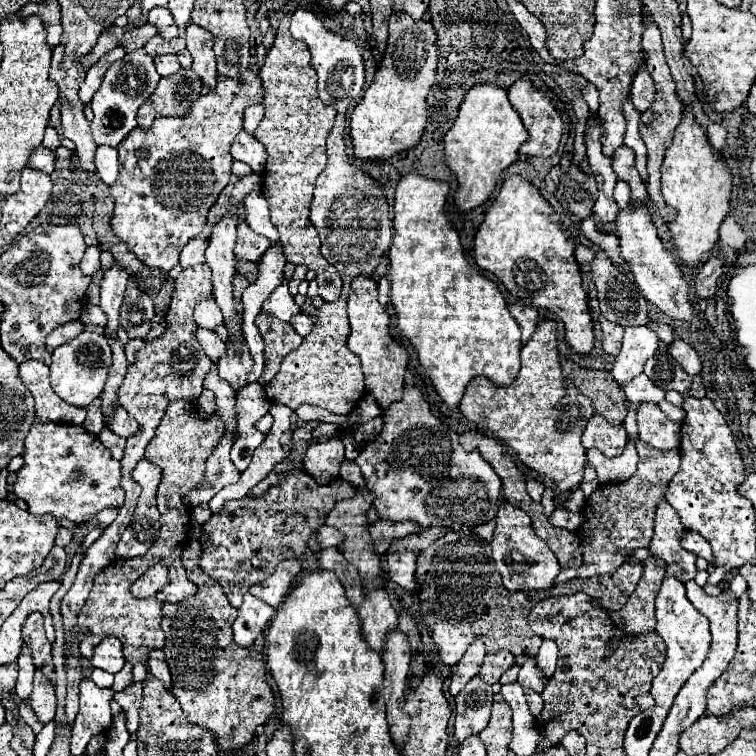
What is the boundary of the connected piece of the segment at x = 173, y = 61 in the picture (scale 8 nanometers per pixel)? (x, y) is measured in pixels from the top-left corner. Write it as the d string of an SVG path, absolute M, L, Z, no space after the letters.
M161 54L161 56L155 56L153 60L155 60L155 68L161 76L171 76L173 72L177 72L181 68L177 56L173 56L173 54Z

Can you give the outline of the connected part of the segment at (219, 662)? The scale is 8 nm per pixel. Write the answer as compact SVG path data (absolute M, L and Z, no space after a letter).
M196 541L192 545L185 545L181 564L189 576L189 580L197 586L197 594L189 596L187 600L181 600L179 604L165 604L163 606L163 622L161 628L167 636L167 642L163 646L169 670L173 674L173 694L179 700L183 712L187 714L193 724L205 726L217 734L217 744L221 750L229 748L241 748L245 746L253 736L255 728L265 724L265 720L271 716L275 708L275 698L271 692L271 686L265 680L265 662L261 660L261 654L257 654L253 648L241 648L233 640L231 624L237 618L237 610L229 604L227 596L223 594L223 588L203 574L203 570L197 566L201 555L201 545Z

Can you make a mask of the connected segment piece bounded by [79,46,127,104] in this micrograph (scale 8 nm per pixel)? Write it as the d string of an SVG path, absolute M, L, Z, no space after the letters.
M117 46L117 48L109 50L107 54L103 54L103 56L99 58L99 62L93 64L93 66L87 70L87 76L85 76L85 80L83 80L83 84L81 84L81 90L79 90L79 98L81 98L83 104L89 104L89 100L93 98L93 94L99 90L101 78L103 78L103 74L107 72L107 68L109 68L115 60L121 60L125 54L127 54L125 48Z

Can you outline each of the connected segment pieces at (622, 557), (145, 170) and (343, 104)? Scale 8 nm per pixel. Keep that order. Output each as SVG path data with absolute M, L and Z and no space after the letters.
M637 440L637 452L637 472L625 482L599 486L581 510L585 520L581 522L581 528L577 528L577 536L581 538L583 564L577 568L577 578L591 578L601 574L611 576L627 560L627 556L631 556L637 548L647 548L649 540L653 538L655 504L663 500L669 480L679 470L681 456L679 450L661 452L657 448L649 448L649 444L643 440Z
M245 70L235 78L217 74L215 88L201 92L199 100L181 118L157 118L147 130L135 128L117 146L119 152L119 178L111 184L111 196L115 198L115 210L111 218L113 232L137 254L137 258L149 266L169 272L179 262L181 248L201 234L209 208L217 202L221 190L231 180L231 154L229 146L233 136L243 128L243 112L247 106L261 104L263 86L255 72Z
M299 6L293 14L291 34L293 34L293 38L309 44L311 60L313 60L313 66L319 76L319 98L325 104L331 104L339 114L347 114L347 110L353 108L355 102L359 100L359 94L365 84L365 64L363 64L363 56L361 56L357 44L353 40L347 40L341 34L329 30L315 16L313 10L303 8L303 6Z

